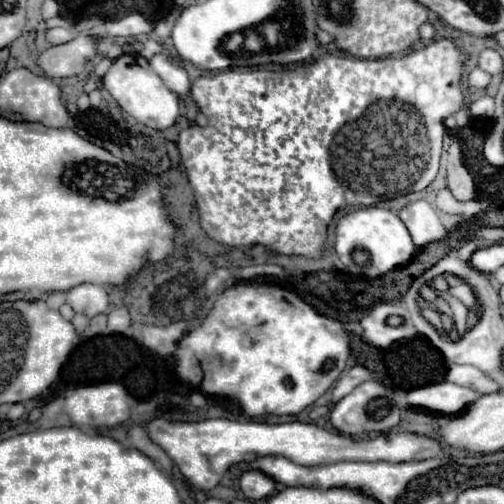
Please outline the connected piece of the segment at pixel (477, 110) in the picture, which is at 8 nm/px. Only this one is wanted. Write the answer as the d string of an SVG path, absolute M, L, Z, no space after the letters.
M485 95L485 97L481 97L481 99L477 99L477 101L471 103L469 113L471 113L471 117L481 119L481 117L491 117L491 115L493 115L493 109L495 109L495 101L493 101L493 97Z

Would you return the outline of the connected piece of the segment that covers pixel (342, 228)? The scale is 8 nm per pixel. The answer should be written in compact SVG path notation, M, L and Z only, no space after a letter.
M363 207L343 215L335 225L335 251L341 263L353 275L379 277L389 273L391 269L405 265L415 255L415 245L403 221L381 207Z

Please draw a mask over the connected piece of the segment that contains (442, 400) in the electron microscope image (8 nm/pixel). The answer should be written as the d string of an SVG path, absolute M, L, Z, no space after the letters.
M443 381L411 389L407 391L405 399L411 407L423 407L443 415L457 415L465 409L465 405L477 399L477 393L473 389Z

